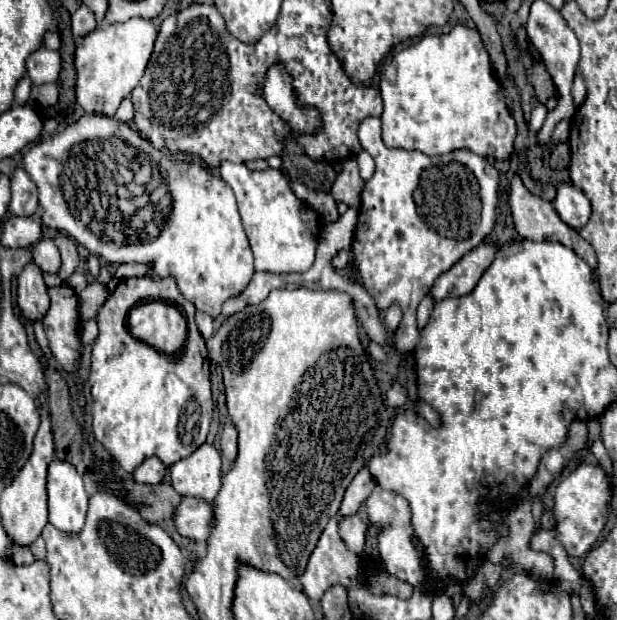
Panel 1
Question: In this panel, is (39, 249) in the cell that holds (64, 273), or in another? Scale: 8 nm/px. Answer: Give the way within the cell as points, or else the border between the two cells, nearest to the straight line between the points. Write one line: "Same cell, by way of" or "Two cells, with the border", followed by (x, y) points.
Two cells, with the border (52, 237), (54, 243), (56, 244), (56, 247), (59, 249), (61, 257), (61, 265), (58, 274)

